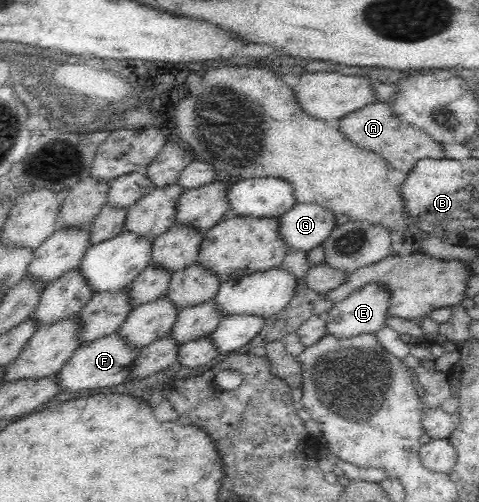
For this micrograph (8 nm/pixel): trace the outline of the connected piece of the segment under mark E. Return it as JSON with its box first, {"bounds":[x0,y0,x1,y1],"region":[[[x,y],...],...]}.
{"bounds":[324,284,390,339],"region":[[[370,284],[354,292],[347,300],[333,304],[333,308],[324,314],[326,331],[336,339],[350,339],[364,334],[375,335],[384,327],[384,320],[388,318],[388,302],[390,293],[380,285]]]}

